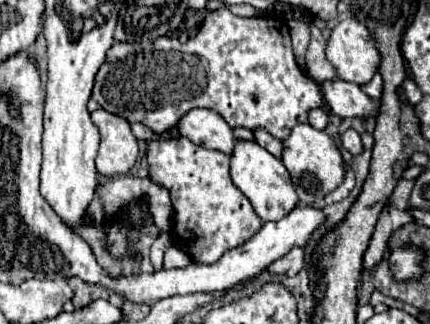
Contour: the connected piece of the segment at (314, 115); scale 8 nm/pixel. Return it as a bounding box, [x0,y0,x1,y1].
[308,108,328,130]

